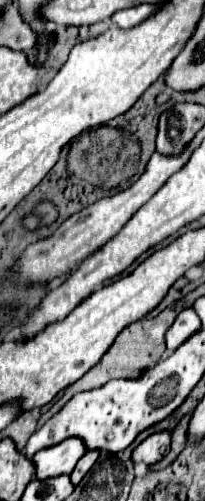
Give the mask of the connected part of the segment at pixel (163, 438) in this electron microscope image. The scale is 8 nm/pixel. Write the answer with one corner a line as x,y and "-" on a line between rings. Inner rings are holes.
158,432
134,448
132,460
134,464
144,462
146,466
152,466
160,462
168,454
168,450
170,450
170,432

